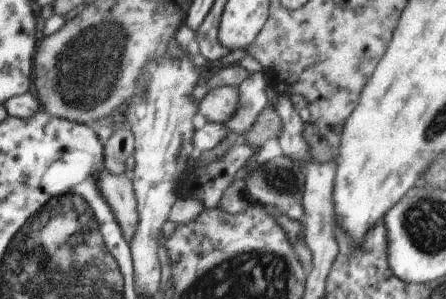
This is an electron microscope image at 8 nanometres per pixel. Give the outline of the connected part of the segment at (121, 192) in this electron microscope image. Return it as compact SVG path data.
M104 170L98 178L98 190L120 224L120 230L124 230L124 240L130 242L138 230L138 206L130 174L114 176Z

